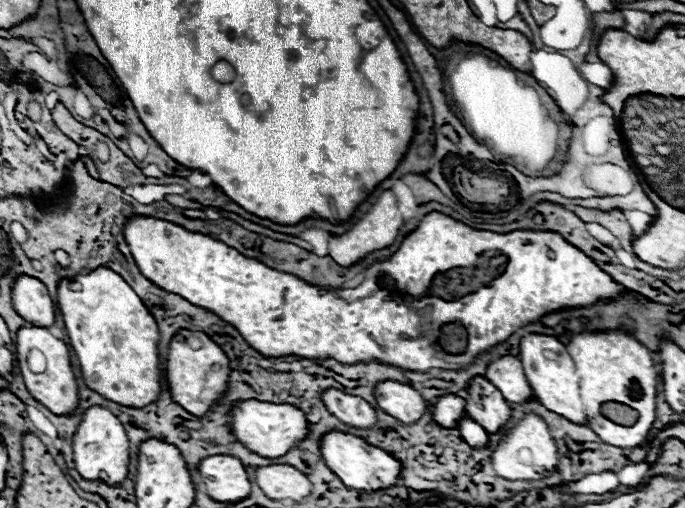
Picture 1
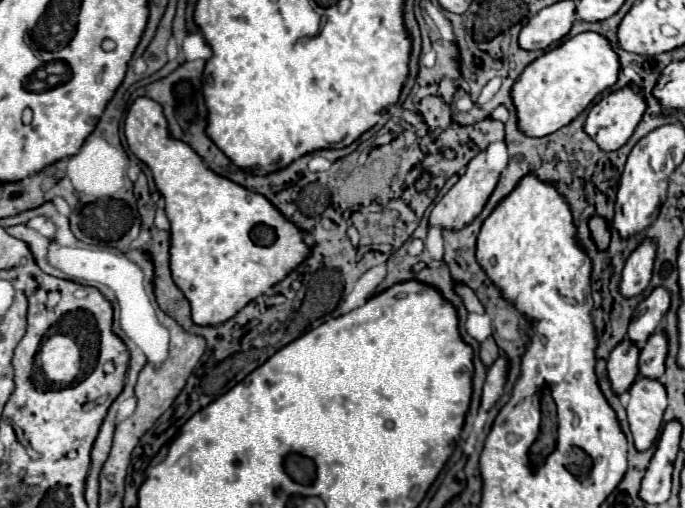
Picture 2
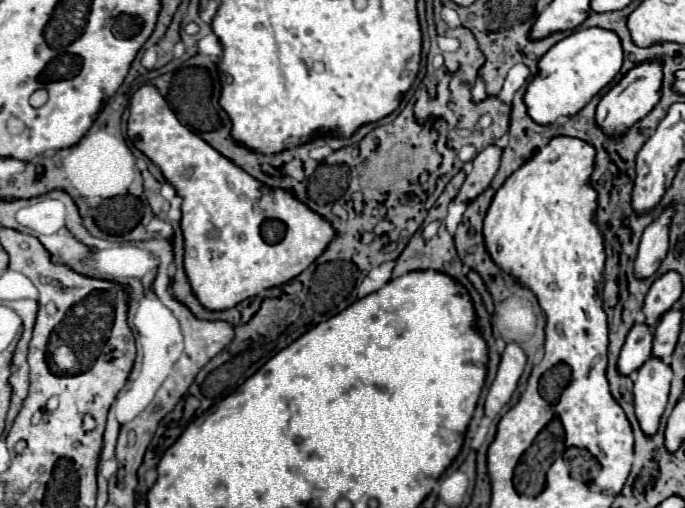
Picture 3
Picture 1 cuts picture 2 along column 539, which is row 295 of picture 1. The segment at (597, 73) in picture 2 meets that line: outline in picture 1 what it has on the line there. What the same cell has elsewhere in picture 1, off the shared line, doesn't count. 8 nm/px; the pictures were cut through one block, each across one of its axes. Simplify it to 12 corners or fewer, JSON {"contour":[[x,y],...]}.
{"contour":[[116,272],[62,280],[90,390],[162,392],[158,324]]}

